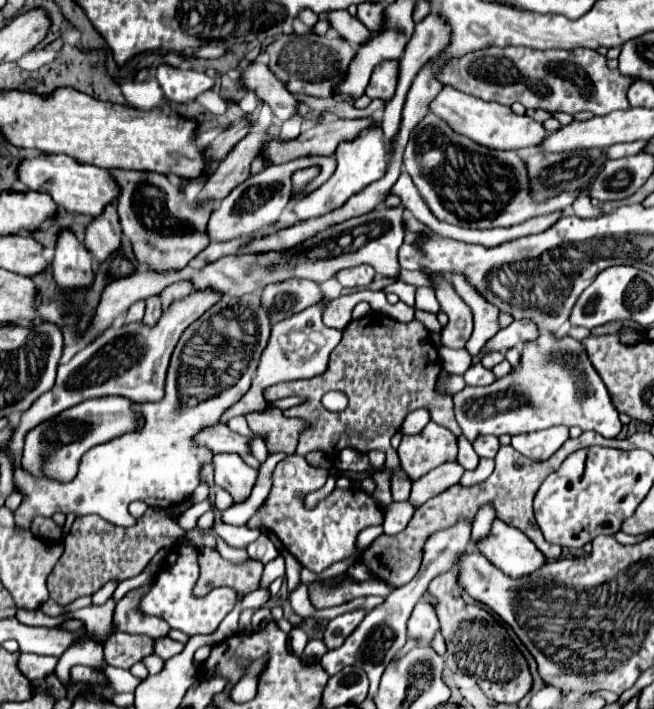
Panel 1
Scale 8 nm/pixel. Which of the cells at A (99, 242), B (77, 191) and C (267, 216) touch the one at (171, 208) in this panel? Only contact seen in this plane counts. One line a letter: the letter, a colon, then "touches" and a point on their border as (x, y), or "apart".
A: touches (119, 220)
B: touches (117, 184)
C: touches (207, 223)

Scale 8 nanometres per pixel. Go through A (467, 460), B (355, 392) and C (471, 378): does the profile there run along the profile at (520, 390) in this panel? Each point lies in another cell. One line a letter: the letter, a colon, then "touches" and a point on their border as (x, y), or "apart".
A: touches (466, 438)
B: touches (455, 417)
C: touches (481, 386)

